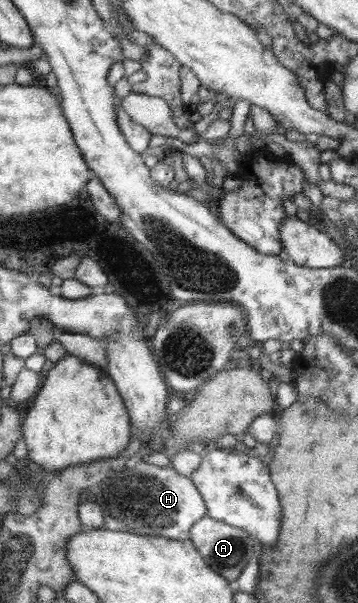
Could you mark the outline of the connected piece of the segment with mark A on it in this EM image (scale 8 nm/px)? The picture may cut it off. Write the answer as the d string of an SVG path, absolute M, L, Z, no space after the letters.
M207 515L191 526L189 540L203 558L203 561L209 565L209 568L221 575L230 584L239 576L243 567L253 556L253 545L255 544L255 541L245 530L229 526L227 523L209 518Z

